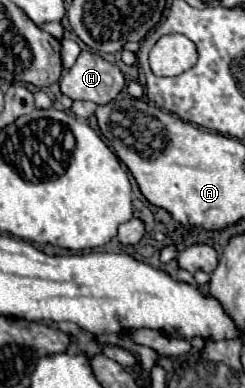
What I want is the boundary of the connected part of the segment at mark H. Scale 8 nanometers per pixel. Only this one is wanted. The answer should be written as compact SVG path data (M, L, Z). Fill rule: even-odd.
M81 51L75 65L67 69L59 81L61 93L73 101L93 101L97 105L111 103L125 87L121 69L93 51Z

